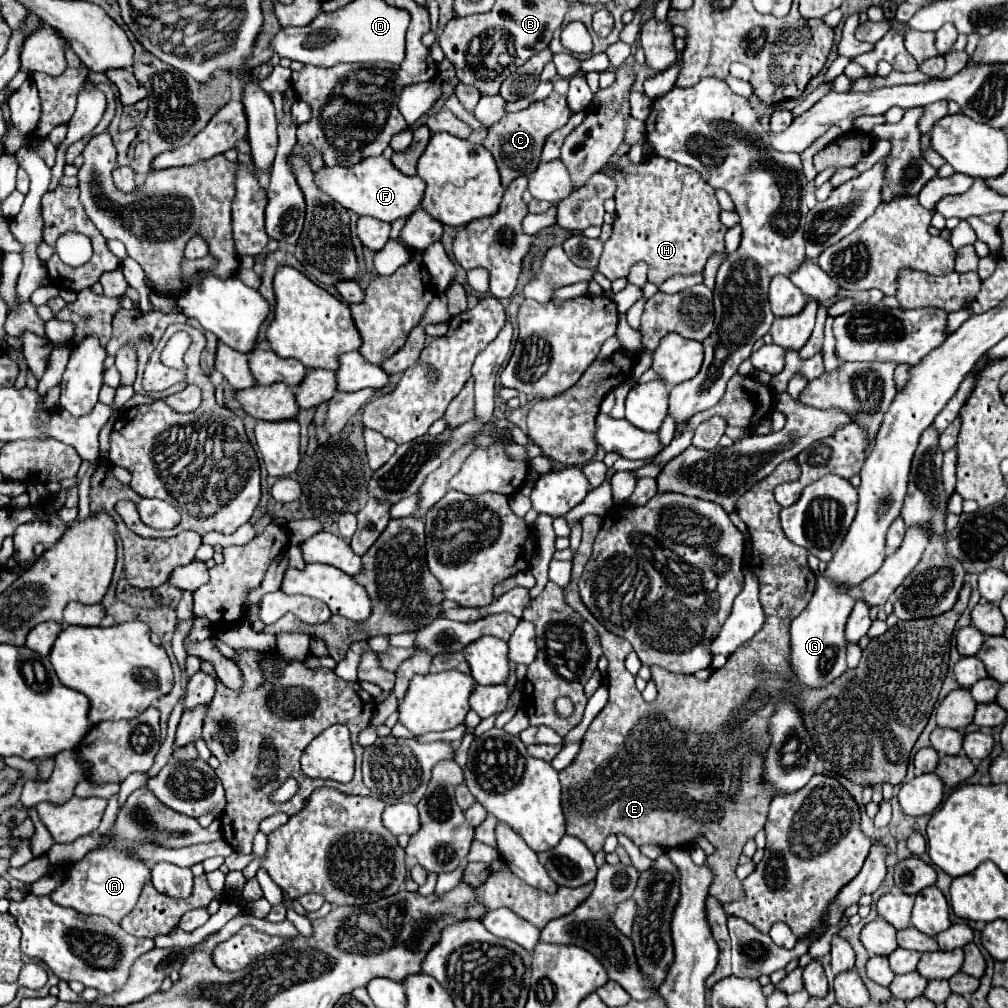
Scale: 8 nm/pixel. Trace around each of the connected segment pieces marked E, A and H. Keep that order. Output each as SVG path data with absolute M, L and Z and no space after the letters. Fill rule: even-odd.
M796 460L782 462L770 476L756 482L736 502L736 512L740 520L748 526L748 534L752 540L750 570L754 572L760 584L760 602L762 602L762 610L766 612L766 622L762 630L754 634L754 638L750 638L750 642L744 642L738 650L734 650L728 656L728 662L724 668L714 670L712 676L704 682L694 676L662 670L662 686L658 686L658 698L654 702L644 702L642 694L634 686L634 676L624 666L624 660L630 654L630 644L624 638L608 632L598 622L594 622L596 618L580 602L578 580L584 570L584 564L592 554L592 544L602 524L600 516L582 518L582 528L584 528L582 542L572 560L574 562L572 580L564 588L566 604L574 608L578 614L582 614L582 618L596 628L602 642L604 656L608 658L608 672L610 672L608 704L604 706L604 710L600 710L600 714L588 726L588 732L584 734L576 760L560 772L562 808L568 822L566 832L582 840L592 854L602 850L602 844L608 834L620 834L620 832L624 832L636 846L656 844L664 848L690 848L690 844L698 836L706 836L716 846L716 852L706 862L716 872L714 884L710 888L710 896L718 898L722 904L744 898L742 882L736 876L740 852L734 852L734 850L742 850L742 846L750 838L754 838L756 832L760 832L766 822L770 794L762 786L760 774L762 774L762 762L764 762L762 756L768 746L766 744L768 718L780 698L780 688L786 686L790 678L790 666L788 666L790 622L808 606L816 588L816 576L806 562L808 550L794 546L778 526L778 514L782 508L774 500L774 488L798 476L800 476L800 468L796 466Z
M114 842L112 848L100 848L86 854L80 862L66 866L66 880L60 884L58 890L50 894L52 902L74 908L82 914L96 914L106 916L114 924L120 924L122 918L132 910L132 906L138 902L140 890L144 882L150 876L150 870L140 860L132 860L128 852L120 850Z
M654 154L638 164L620 156L616 170L606 174L616 180L616 220L596 270L608 280L626 278L630 268L644 260L650 266L648 280L660 286L674 274L702 272L710 254L724 252L726 226L720 222L714 188L692 168Z

